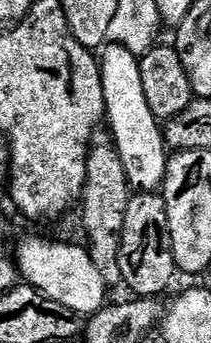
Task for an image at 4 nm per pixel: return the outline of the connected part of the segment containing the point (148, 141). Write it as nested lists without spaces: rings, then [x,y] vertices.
[[[120,44],[106,45],[101,54],[100,69],[103,72],[103,91],[107,101],[106,117],[115,132],[114,143],[127,168],[132,187],[143,192],[155,192],[167,180],[169,147],[164,127],[156,118],[147,99],[147,89],[143,83],[141,60]]]

